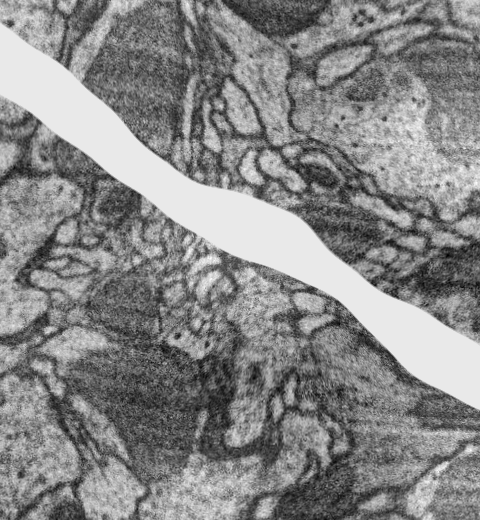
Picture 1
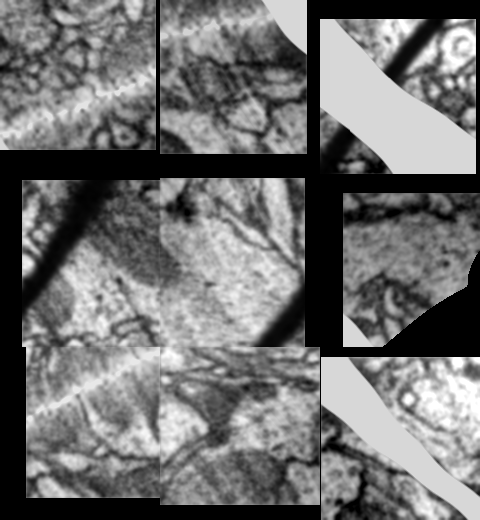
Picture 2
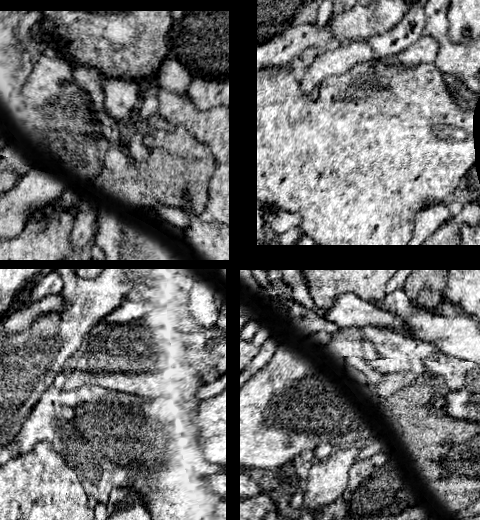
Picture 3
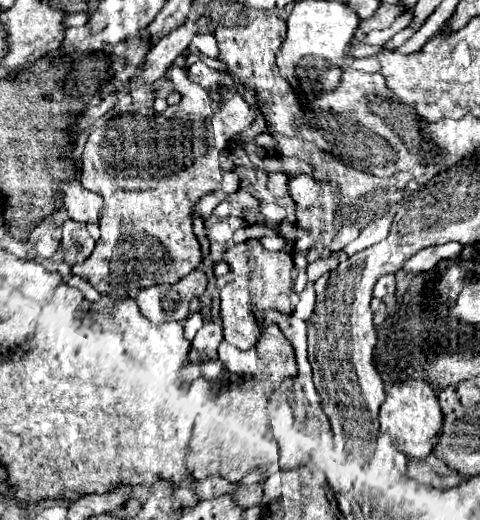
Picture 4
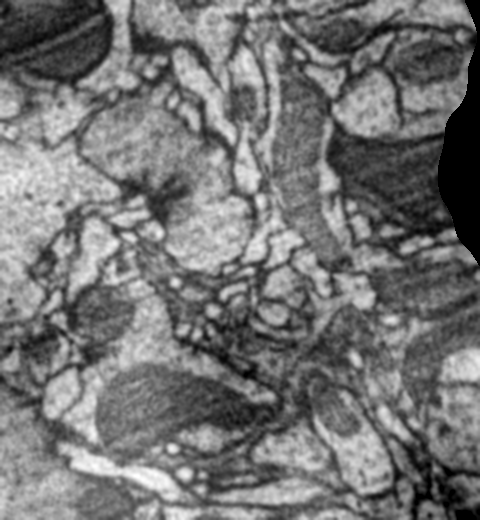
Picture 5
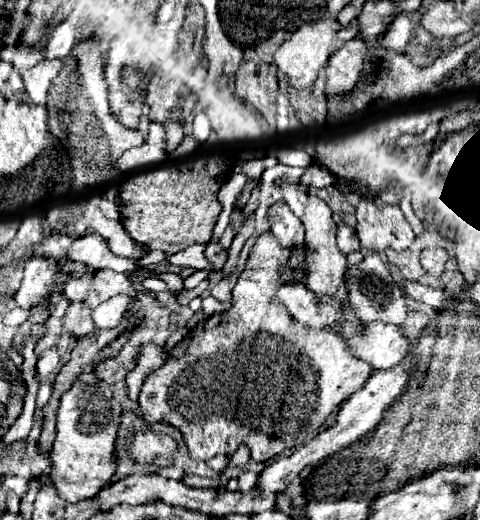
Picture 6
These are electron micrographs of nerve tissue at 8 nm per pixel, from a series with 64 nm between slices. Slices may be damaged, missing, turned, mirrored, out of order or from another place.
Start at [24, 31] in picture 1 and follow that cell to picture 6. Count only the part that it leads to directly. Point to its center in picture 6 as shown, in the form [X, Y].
[13, 133]

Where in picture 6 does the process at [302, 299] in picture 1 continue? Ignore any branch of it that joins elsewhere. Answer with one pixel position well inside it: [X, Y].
[384, 344]

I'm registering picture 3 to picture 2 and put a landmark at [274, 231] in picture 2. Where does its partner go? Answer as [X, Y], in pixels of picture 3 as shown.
[395, 302]

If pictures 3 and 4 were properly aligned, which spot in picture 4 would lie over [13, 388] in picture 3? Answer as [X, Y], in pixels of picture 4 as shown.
[458, 184]

